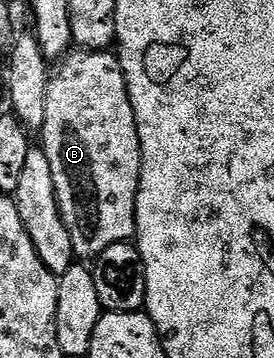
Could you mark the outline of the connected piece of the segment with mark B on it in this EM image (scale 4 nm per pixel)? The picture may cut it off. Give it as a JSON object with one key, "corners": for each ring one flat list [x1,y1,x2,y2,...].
{"corners":[[77,49,72,52,60,64,61,67,52,72,47,85,47,117,43,121,43,129,39,132,39,139,42,139,43,149,47,153,47,161,51,161,51,175,55,177,55,187,59,209,63,221,67,225,67,233,71,233,71,245,74,256,81,261,96,260,105,249,116,243,128,243,137,234,137,222,135,221,135,205,137,204,137,190,141,180,141,142,137,132,137,122,135,121,135,109,129,100,127,93,127,81,125,80,125,70,121,68,121,60,116,54,109,51,86,51]]}

